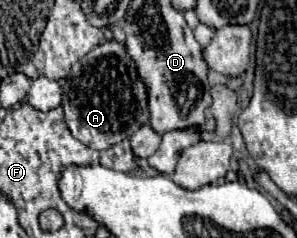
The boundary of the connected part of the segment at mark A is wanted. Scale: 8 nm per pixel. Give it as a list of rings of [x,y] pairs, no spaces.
[[[109,40],[93,48],[85,58],[73,64],[67,78],[61,82],[63,88],[63,108],[65,108],[65,124],[71,134],[81,140],[85,146],[93,150],[107,150],[109,146],[131,138],[143,124],[149,122],[149,104],[147,104],[147,88],[137,72],[135,60],[127,54],[125,44],[117,40]]]

